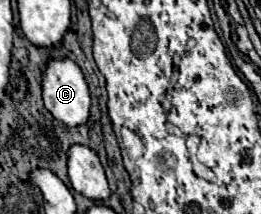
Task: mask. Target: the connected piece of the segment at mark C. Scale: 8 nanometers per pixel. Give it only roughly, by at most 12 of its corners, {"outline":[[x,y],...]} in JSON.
{"outline":[[51,60],[43,74],[45,108],[65,126],[89,120],[81,68]]}

